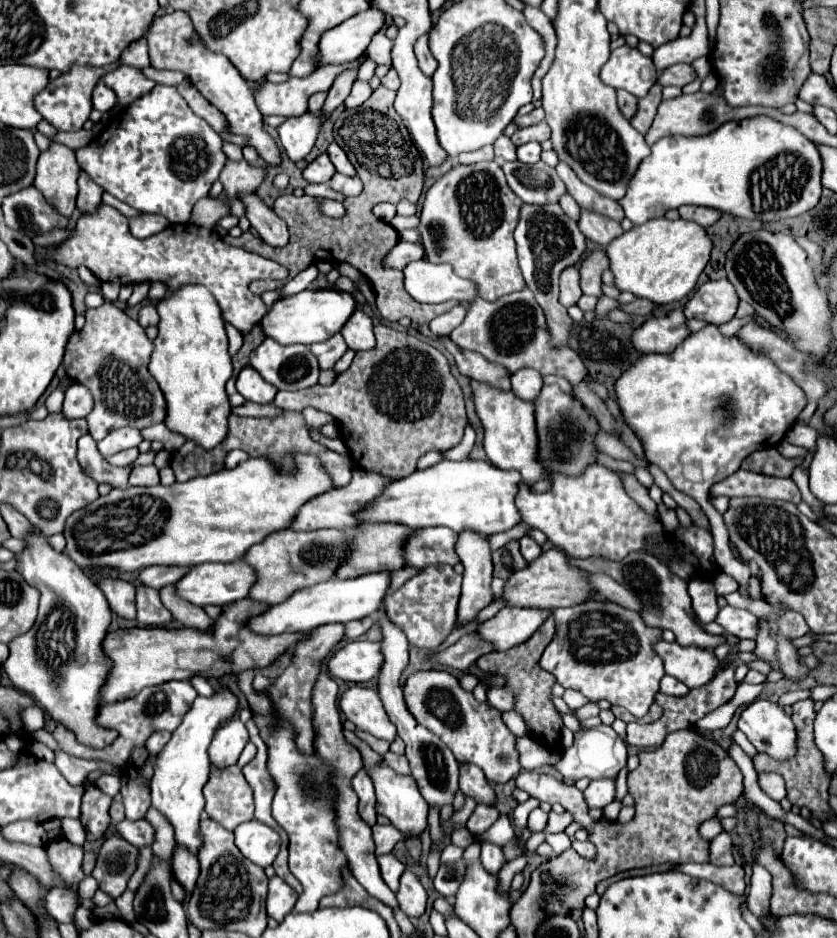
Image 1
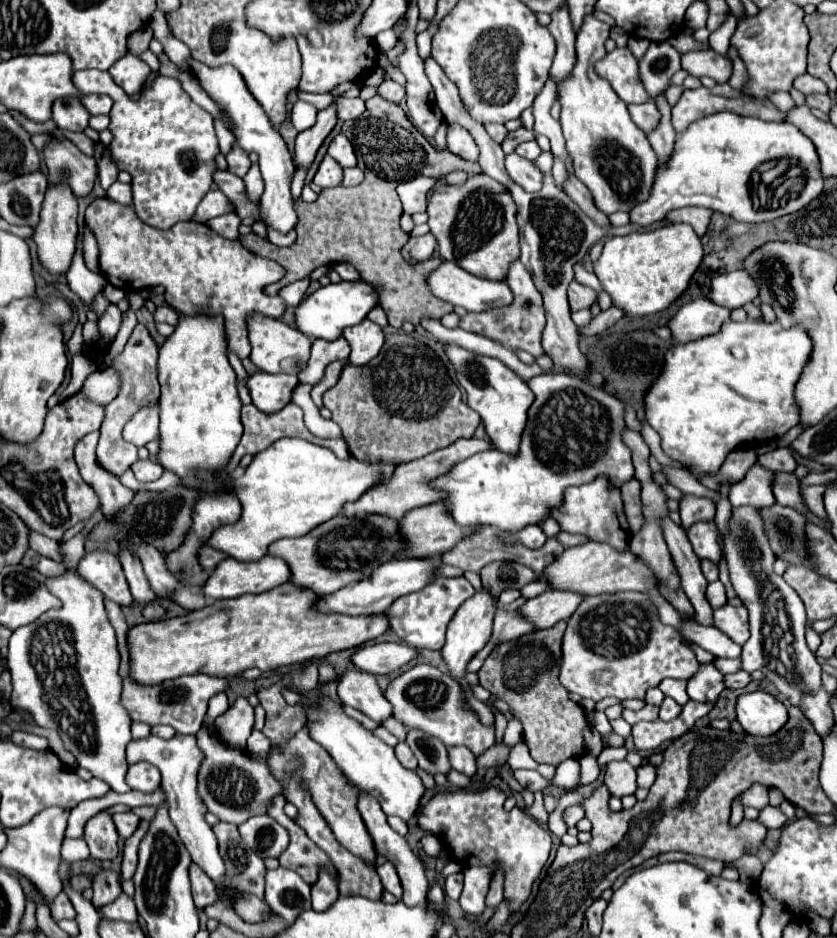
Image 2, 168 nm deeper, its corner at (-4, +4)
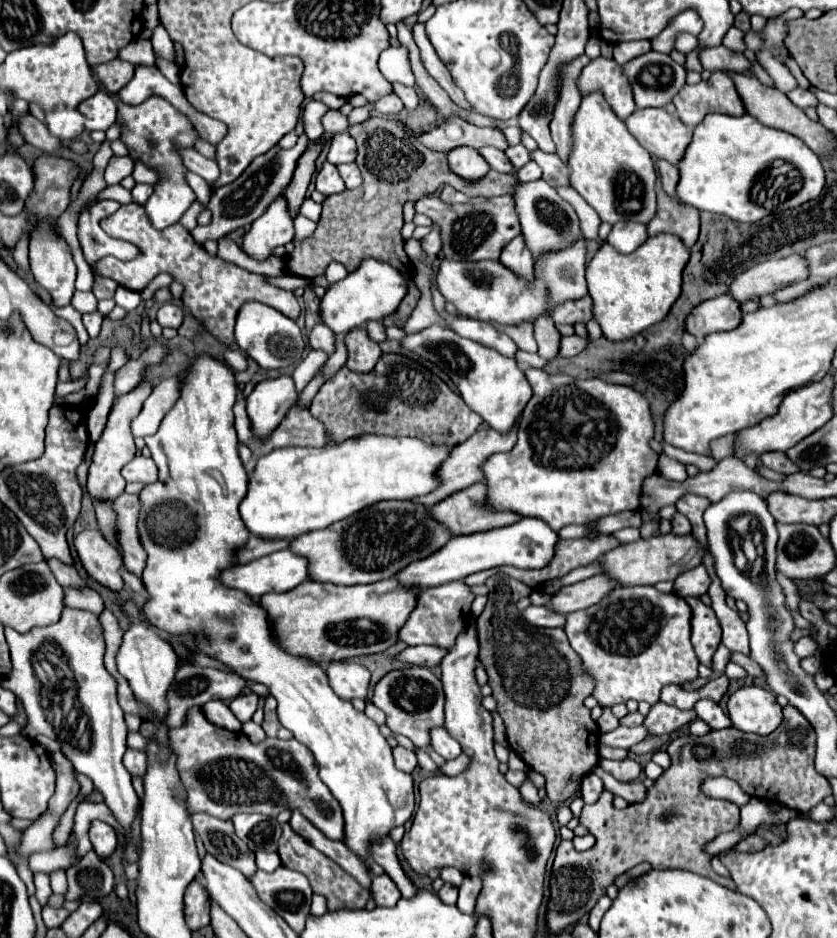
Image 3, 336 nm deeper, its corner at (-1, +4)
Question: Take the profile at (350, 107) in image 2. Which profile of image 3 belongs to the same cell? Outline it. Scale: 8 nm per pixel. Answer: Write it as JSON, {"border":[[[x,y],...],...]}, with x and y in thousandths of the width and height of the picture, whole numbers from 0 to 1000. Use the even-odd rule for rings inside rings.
{"border":[[[391,117],[384,126],[388,141],[415,141],[417,136],[417,124],[412,124],[407,117]]]}

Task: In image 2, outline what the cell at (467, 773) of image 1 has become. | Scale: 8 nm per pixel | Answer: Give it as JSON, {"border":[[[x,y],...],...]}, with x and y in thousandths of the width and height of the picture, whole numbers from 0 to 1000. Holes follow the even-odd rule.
{"border":[[[538,795],[535,808],[538,808],[538,817],[542,821],[554,823],[557,827],[569,825],[569,806],[562,800],[557,800],[557,795]]]}

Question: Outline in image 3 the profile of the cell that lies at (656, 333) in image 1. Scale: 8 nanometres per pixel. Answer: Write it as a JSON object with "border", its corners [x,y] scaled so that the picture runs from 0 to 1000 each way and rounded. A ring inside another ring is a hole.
{"border":[[[864,313],[826,330],[826,335],[821,337],[821,354],[838,362],[852,354],[876,352],[878,348],[883,348],[883,341],[885,341],[883,324],[873,316]]]}

